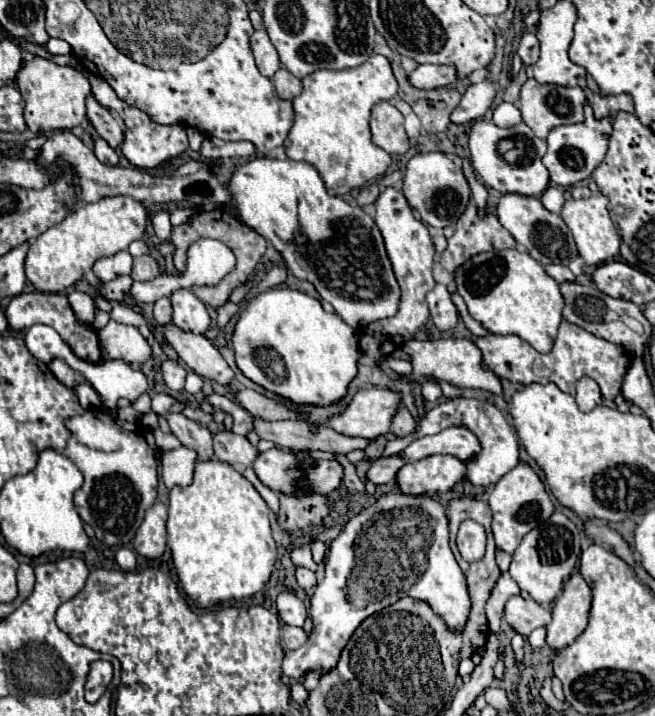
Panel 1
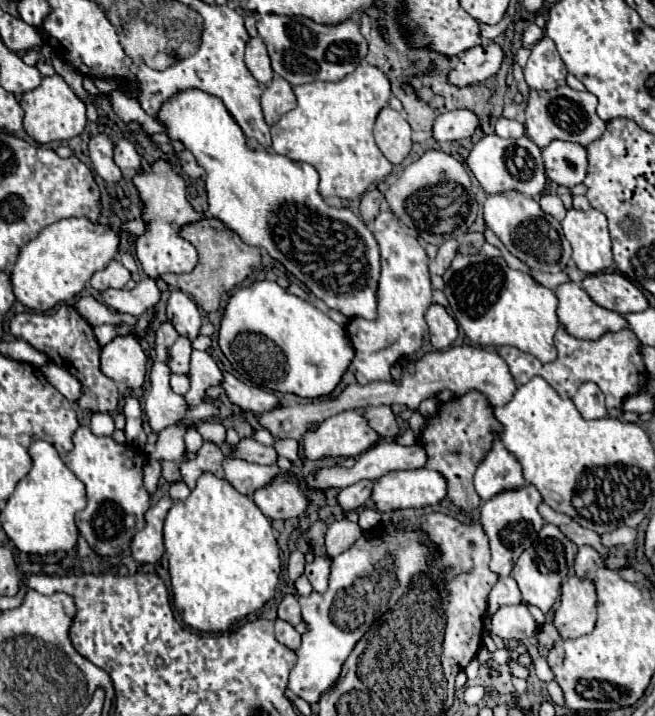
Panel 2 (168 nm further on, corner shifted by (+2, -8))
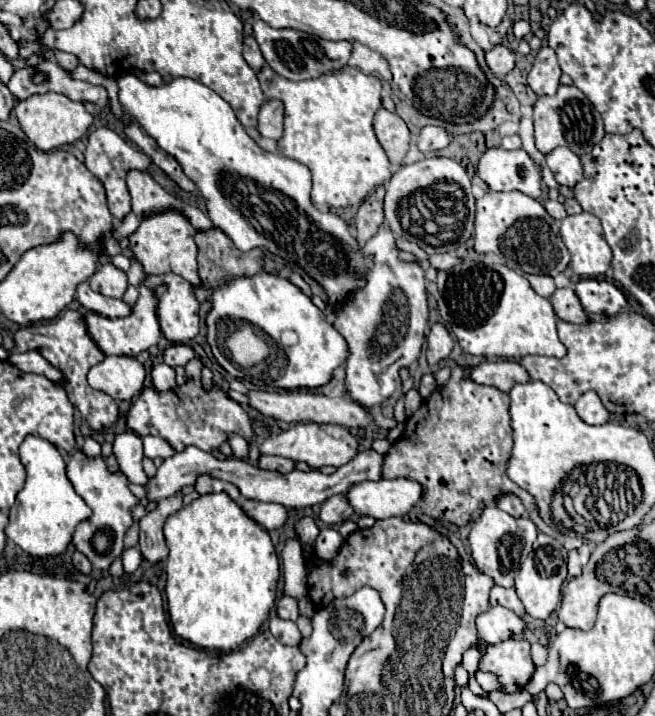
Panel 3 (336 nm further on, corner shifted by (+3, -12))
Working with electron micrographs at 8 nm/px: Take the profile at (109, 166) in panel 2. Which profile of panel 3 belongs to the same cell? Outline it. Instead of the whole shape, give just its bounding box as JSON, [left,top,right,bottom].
[84,128,150,220]

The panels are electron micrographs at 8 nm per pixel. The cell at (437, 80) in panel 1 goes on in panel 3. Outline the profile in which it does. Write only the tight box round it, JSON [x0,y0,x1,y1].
[486,44,514,78]

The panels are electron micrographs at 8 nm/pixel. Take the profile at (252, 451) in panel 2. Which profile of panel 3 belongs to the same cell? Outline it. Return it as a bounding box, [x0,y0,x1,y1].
[258,456,294,474]

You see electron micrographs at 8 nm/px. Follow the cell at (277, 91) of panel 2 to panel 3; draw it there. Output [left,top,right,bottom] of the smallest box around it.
[258,100,284,140]

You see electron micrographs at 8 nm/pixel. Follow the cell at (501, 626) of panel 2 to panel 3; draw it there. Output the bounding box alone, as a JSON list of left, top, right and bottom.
[476,606,528,644]

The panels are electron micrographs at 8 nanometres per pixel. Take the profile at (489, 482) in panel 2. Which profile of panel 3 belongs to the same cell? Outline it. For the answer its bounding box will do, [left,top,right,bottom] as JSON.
[496,494,526,516]

